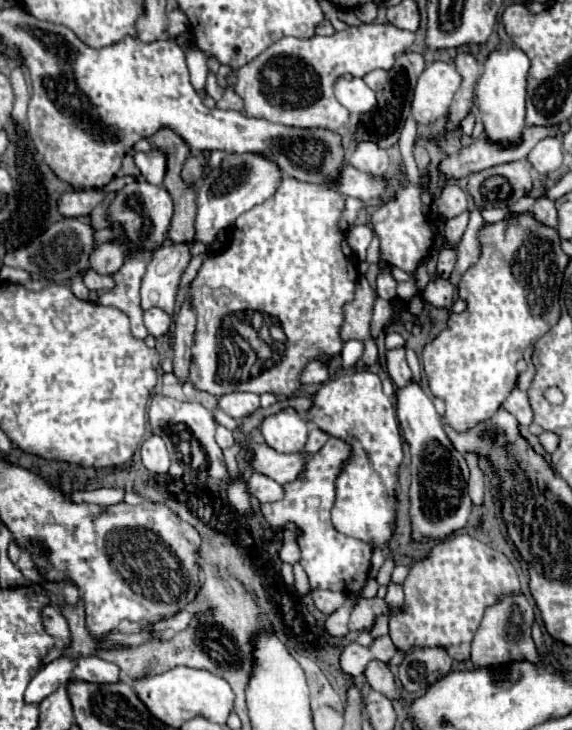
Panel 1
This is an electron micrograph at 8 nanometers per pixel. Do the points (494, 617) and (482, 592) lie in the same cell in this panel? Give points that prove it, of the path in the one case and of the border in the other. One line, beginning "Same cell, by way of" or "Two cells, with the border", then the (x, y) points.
Two cells, with the border (471, 659), (471, 644), (476, 631), (480, 628), (485, 610), (493, 604), (498, 604), (505, 598), (521, 595), (523, 592)

